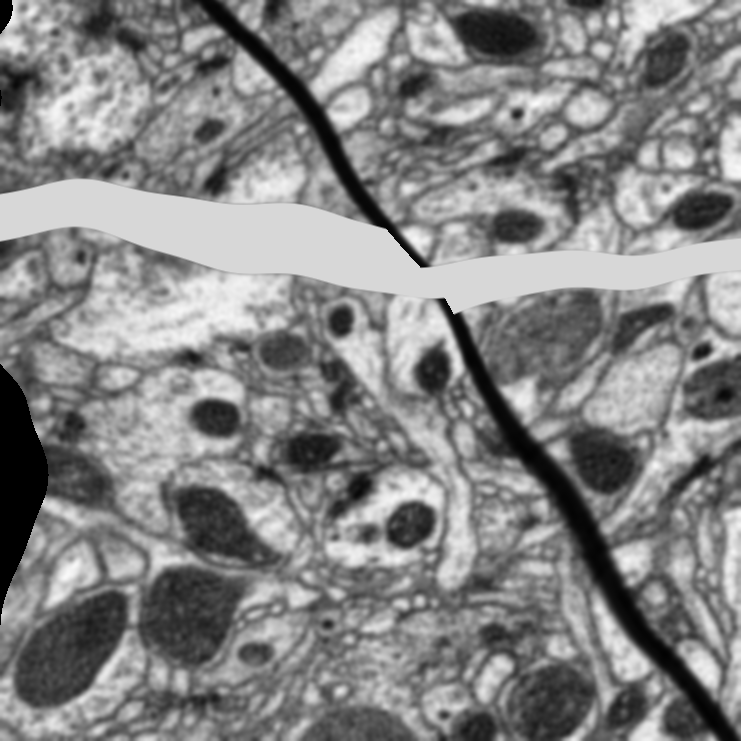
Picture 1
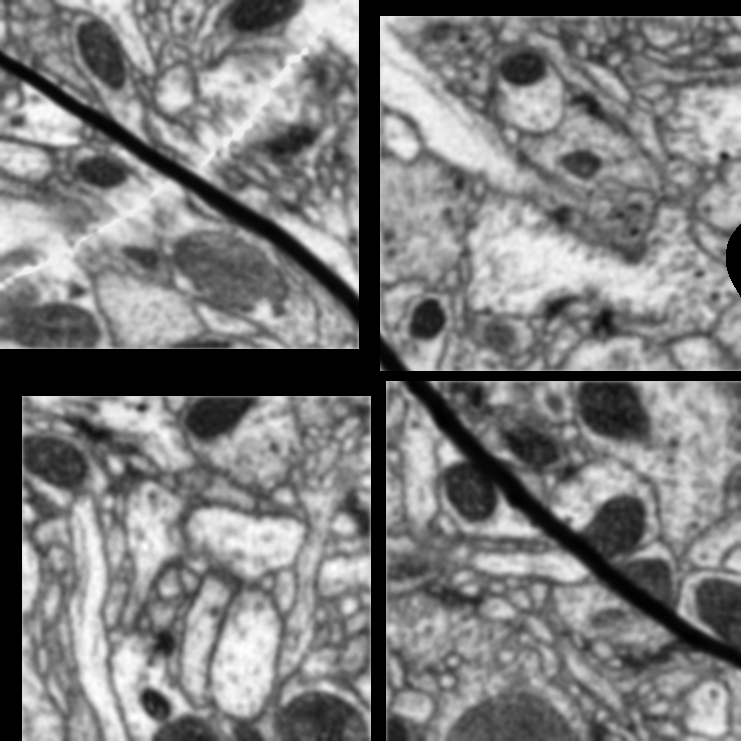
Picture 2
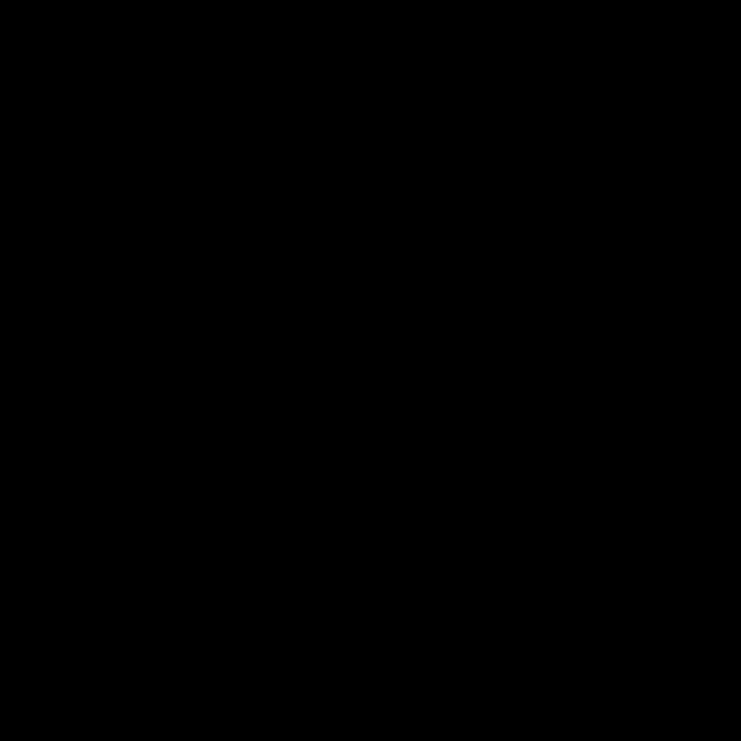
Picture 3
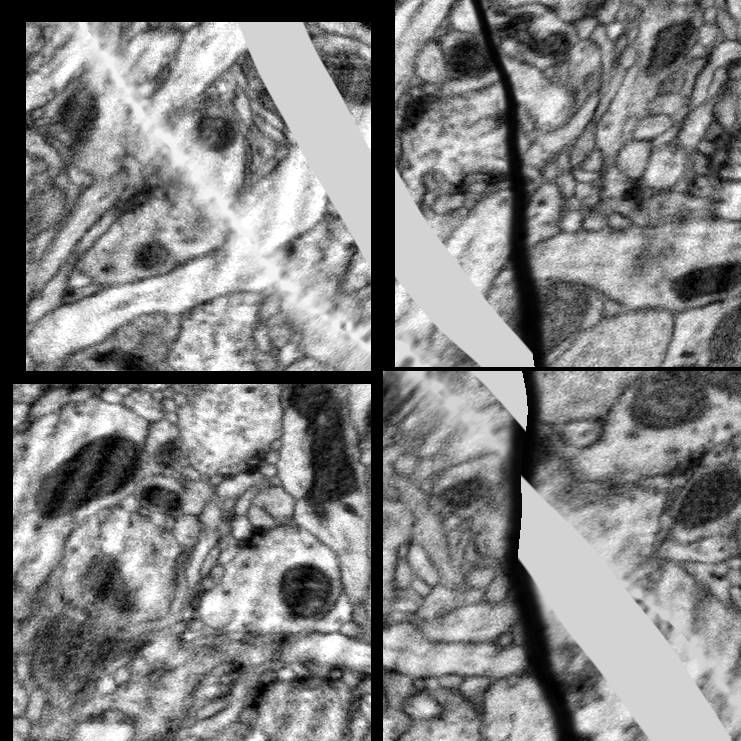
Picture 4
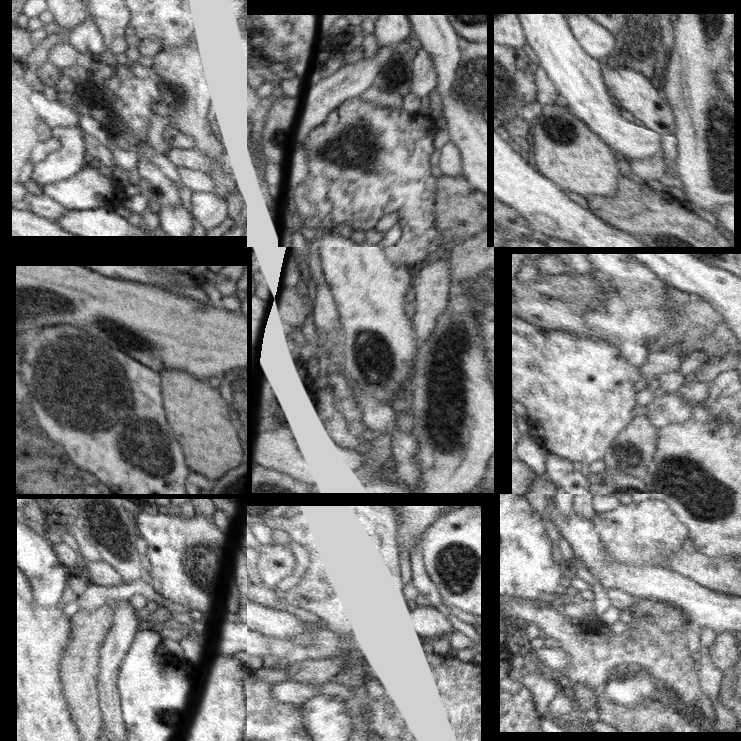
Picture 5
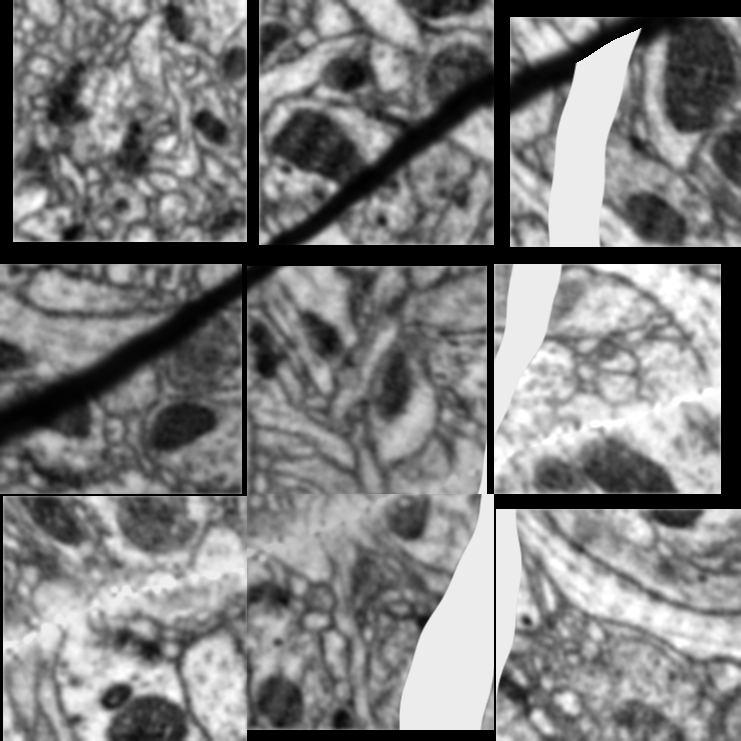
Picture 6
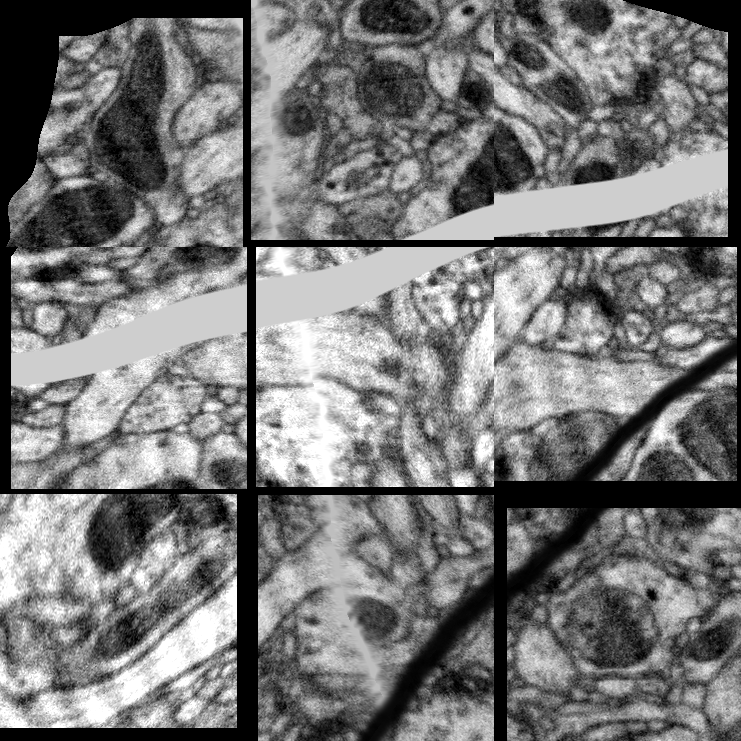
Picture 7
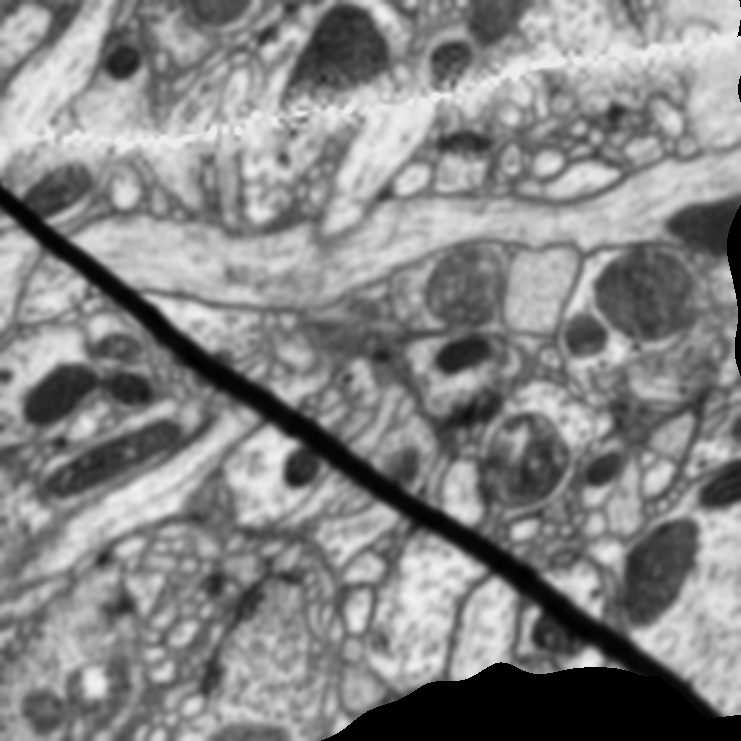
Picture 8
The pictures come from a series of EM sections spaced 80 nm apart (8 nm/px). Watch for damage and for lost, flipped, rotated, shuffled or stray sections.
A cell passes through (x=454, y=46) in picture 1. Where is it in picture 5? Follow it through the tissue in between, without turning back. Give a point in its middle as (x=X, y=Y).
(x=423, y=80)

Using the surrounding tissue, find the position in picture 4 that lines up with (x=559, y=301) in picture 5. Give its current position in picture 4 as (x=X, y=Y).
(x=262, y=363)

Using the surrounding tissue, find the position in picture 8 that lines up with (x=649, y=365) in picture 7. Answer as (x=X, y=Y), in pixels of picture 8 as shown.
(x=527, y=193)

